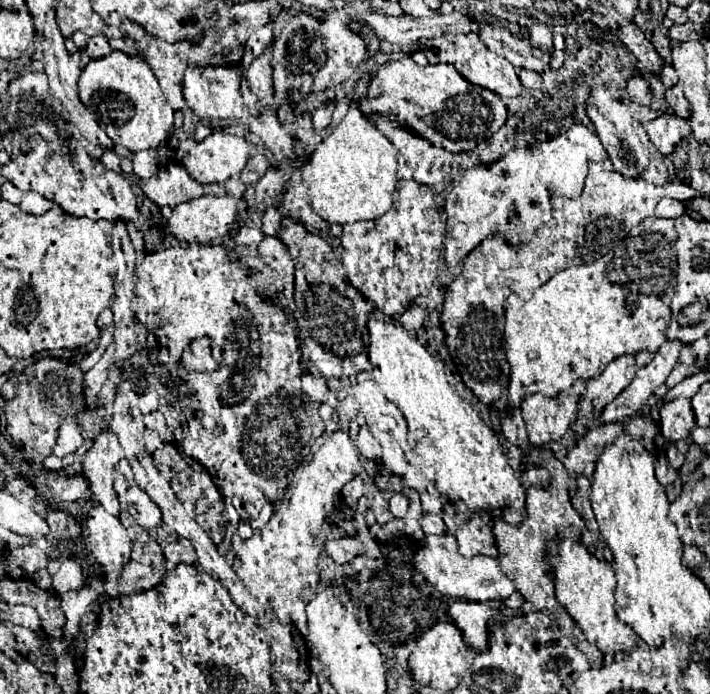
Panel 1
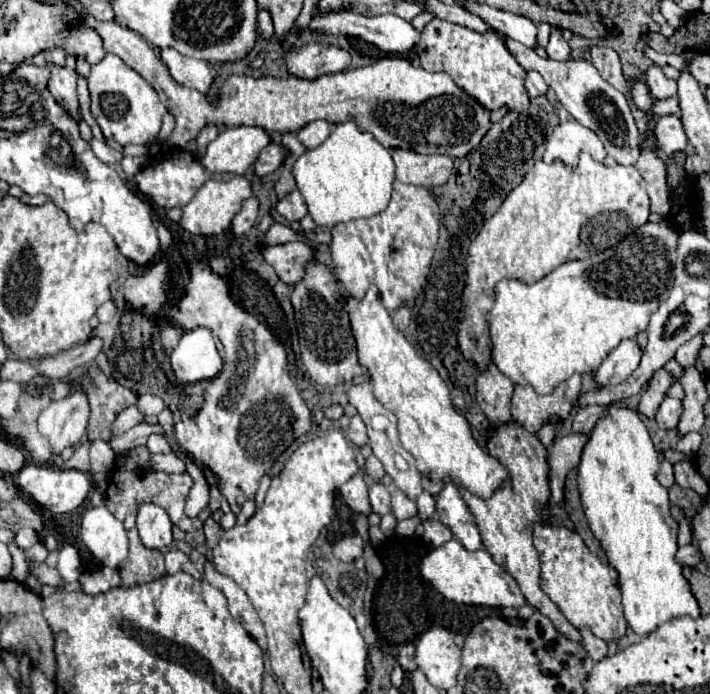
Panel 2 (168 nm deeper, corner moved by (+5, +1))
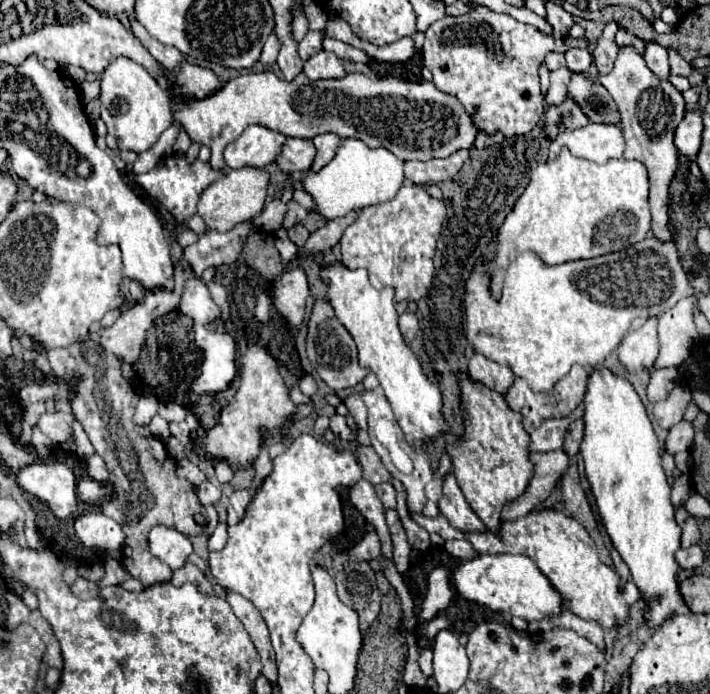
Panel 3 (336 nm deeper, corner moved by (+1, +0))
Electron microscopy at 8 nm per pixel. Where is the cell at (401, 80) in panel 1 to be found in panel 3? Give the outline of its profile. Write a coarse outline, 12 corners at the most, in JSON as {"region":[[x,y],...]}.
{"region":[[248,72],[206,98],[170,94],[190,140],[250,124],[336,132],[404,162],[470,150],[480,132],[426,80]]}

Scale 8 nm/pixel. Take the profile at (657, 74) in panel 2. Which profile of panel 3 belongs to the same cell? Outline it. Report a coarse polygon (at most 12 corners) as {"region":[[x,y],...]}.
{"region":[[650,42],[644,60],[660,78],[668,80],[668,50]]}

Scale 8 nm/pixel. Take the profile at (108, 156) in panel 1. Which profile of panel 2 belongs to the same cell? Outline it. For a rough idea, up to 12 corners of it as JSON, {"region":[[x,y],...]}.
{"region":[[92,137],[92,151],[100,161],[114,165],[122,161],[120,151]]}

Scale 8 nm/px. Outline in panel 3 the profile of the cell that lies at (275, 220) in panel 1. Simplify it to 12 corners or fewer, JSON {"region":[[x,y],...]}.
{"region":[[284,228],[276,232],[278,248],[284,264],[296,256],[298,246],[288,238]]}

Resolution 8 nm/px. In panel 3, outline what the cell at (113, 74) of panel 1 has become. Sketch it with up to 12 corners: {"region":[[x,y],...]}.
{"region":[[140,64],[102,72],[100,118],[120,148],[148,150],[174,122]]}

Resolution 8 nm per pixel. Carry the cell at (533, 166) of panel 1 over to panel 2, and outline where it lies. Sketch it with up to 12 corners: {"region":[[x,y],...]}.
{"region":[[578,121],[558,125],[548,138],[546,163],[574,167],[582,151],[600,161],[606,149]]}

